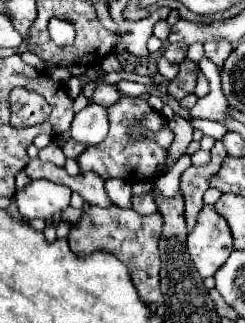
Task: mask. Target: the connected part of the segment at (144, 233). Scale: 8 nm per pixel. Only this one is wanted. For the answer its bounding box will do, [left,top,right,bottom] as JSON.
[69,206,163,304]

